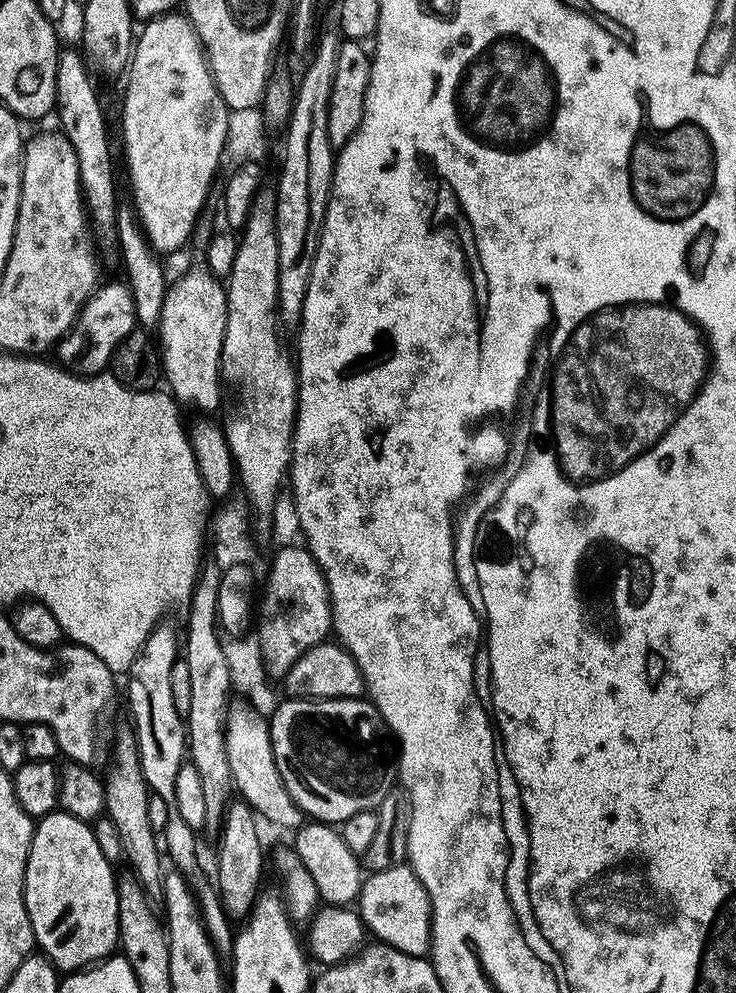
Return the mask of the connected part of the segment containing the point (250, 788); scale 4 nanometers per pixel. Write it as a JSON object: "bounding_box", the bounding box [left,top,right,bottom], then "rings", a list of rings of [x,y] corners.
{"bounding_box":[226,698,306,830],"rings":[[[236,698],[227,707],[226,719],[226,758],[229,760],[230,774],[235,791],[241,792],[243,803],[251,804],[257,817],[269,820],[280,828],[295,830],[305,823],[306,817],[300,808],[290,798],[282,778],[278,774],[278,766],[274,762],[274,750],[272,749],[272,735],[268,732],[268,720],[257,712],[247,699]]]}

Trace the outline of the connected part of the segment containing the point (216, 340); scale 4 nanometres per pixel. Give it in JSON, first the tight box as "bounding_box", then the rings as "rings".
{"bounding_box":[158,264,227,414],"rings":[[[202,264],[192,267],[177,281],[174,280],[163,300],[158,325],[163,379],[165,383],[168,382],[167,387],[177,403],[194,406],[204,414],[210,414],[214,409],[217,411],[222,402],[220,360],[227,313],[227,289],[223,281]]]}

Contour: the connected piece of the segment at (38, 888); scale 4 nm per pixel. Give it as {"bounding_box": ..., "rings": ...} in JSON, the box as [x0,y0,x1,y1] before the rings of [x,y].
{"bounding_box":[24,810,120,974],"rings":[[[57,810],[49,812],[48,815],[39,817],[32,834],[32,845],[28,851],[28,861],[24,871],[24,905],[26,914],[30,918],[30,926],[34,930],[34,938],[38,945],[39,951],[52,961],[52,965],[64,974],[71,974],[77,970],[83,970],[115,953],[120,943],[119,930],[119,890],[117,888],[118,878],[112,873],[114,864],[106,860],[102,849],[95,841],[93,829],[85,821],[71,816],[69,812]]]}

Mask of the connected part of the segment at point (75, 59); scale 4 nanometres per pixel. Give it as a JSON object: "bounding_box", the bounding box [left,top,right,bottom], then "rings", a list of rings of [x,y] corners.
{"bounding_box":[56,47,116,237],"rings":[[[65,47],[58,58],[56,71],[56,108],[60,112],[63,135],[74,146],[80,171],[80,190],[84,194],[84,207],[91,227],[97,233],[111,237],[116,231],[116,172],[112,169],[112,148],[108,145],[108,124],[104,121],[104,108],[100,96],[92,85],[93,73],[83,53]]]}

